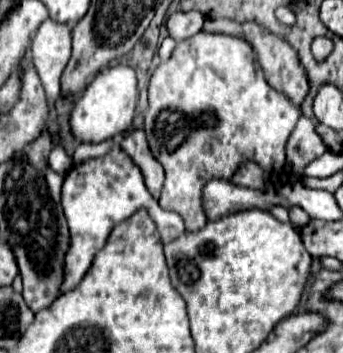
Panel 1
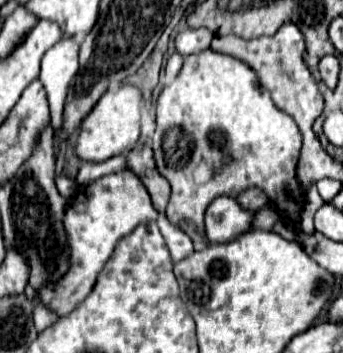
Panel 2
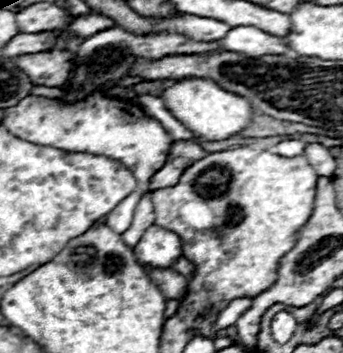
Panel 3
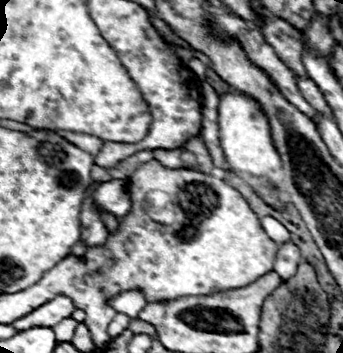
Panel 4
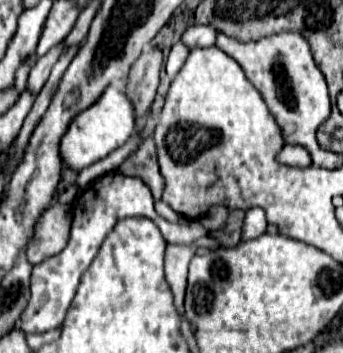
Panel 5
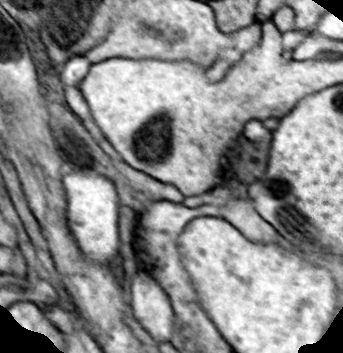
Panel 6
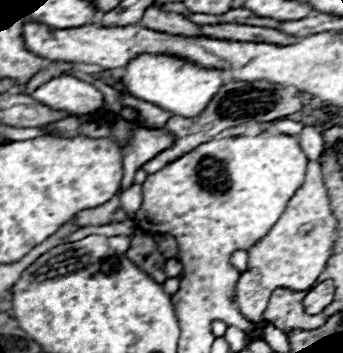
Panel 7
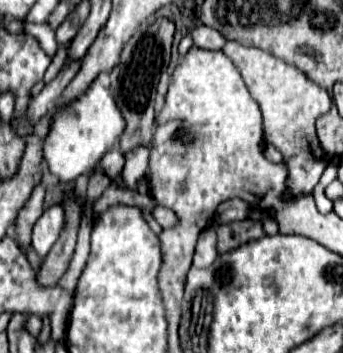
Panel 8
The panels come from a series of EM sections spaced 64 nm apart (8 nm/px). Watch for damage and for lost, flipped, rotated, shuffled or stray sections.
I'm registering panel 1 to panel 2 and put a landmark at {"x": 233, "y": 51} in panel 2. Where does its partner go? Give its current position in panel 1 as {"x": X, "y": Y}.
{"x": 225, "y": 32}

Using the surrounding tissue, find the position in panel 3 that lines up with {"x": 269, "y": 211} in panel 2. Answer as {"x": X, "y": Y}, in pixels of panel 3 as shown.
{"x": 184, "y": 290}

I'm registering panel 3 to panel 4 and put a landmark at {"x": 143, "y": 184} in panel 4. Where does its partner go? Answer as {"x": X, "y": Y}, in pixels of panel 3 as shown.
{"x": 168, "y": 213}

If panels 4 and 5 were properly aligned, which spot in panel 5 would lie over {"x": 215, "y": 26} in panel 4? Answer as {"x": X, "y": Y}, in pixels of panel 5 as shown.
{"x": 17, "y": 203}

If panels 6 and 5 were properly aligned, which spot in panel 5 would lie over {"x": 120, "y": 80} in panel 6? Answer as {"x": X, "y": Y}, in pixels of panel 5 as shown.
{"x": 220, "y": 79}

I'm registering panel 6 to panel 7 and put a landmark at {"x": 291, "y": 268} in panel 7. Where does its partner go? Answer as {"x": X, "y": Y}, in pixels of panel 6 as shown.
{"x": 195, "y": 26}

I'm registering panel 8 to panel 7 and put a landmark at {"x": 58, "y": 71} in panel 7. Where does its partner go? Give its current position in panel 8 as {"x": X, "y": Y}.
{"x": 26, "y": 230}

